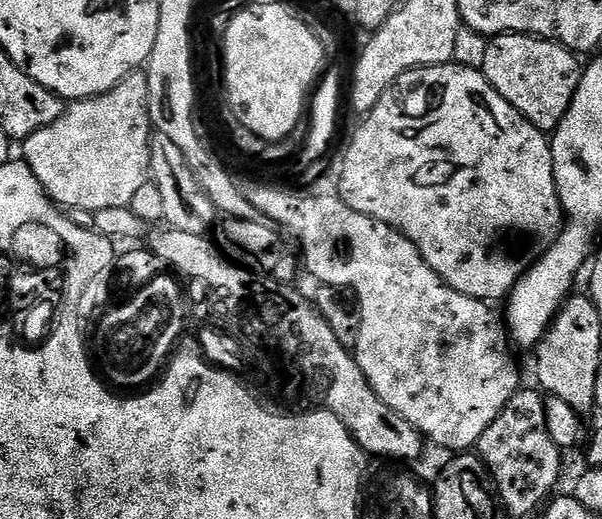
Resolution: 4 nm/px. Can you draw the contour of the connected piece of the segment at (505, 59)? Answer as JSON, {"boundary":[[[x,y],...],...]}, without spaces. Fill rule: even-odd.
{"boundary":[[[497,35],[488,43],[481,70],[489,85],[537,129],[555,132],[579,88],[581,63],[575,52],[534,35]]]}

